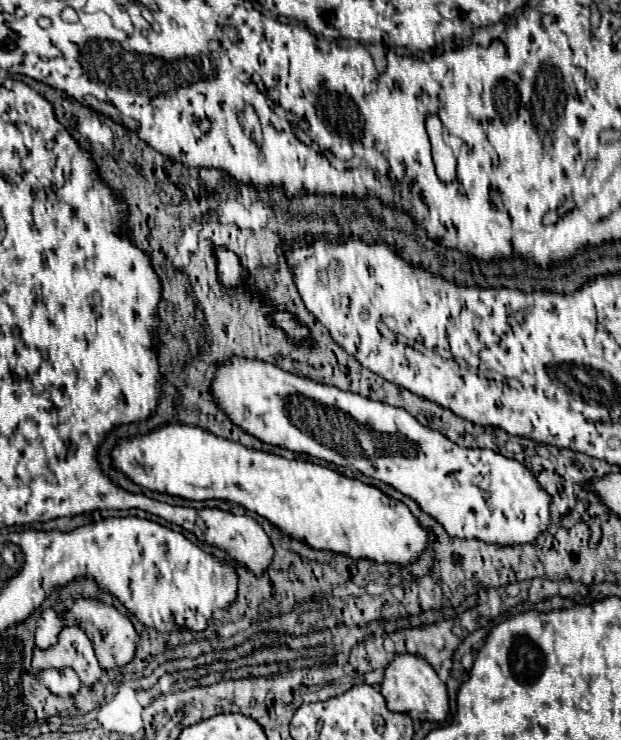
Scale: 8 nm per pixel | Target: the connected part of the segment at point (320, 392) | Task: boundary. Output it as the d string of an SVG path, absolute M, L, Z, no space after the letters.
M233 356L233 360L217 368L211 390L215 402L227 412L229 420L241 426L245 432L267 444L303 452L339 466L349 466L365 476L391 484L395 490L411 496L427 514L437 518L449 536L475 538L497 546L525 546L537 540L541 532L549 530L551 496L539 486L533 472L525 464L495 450L459 446L441 432L419 424L403 408L295 376L269 362L241 360L239 356Z

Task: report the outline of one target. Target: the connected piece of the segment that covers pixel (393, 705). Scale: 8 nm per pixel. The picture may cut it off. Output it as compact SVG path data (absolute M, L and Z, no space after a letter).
M401 654L389 662L385 670L385 680L381 682L381 694L387 700L387 708L391 712L409 714L413 720L421 722L443 722L449 714L449 694L445 682L439 680L437 672L421 660L421 656Z

